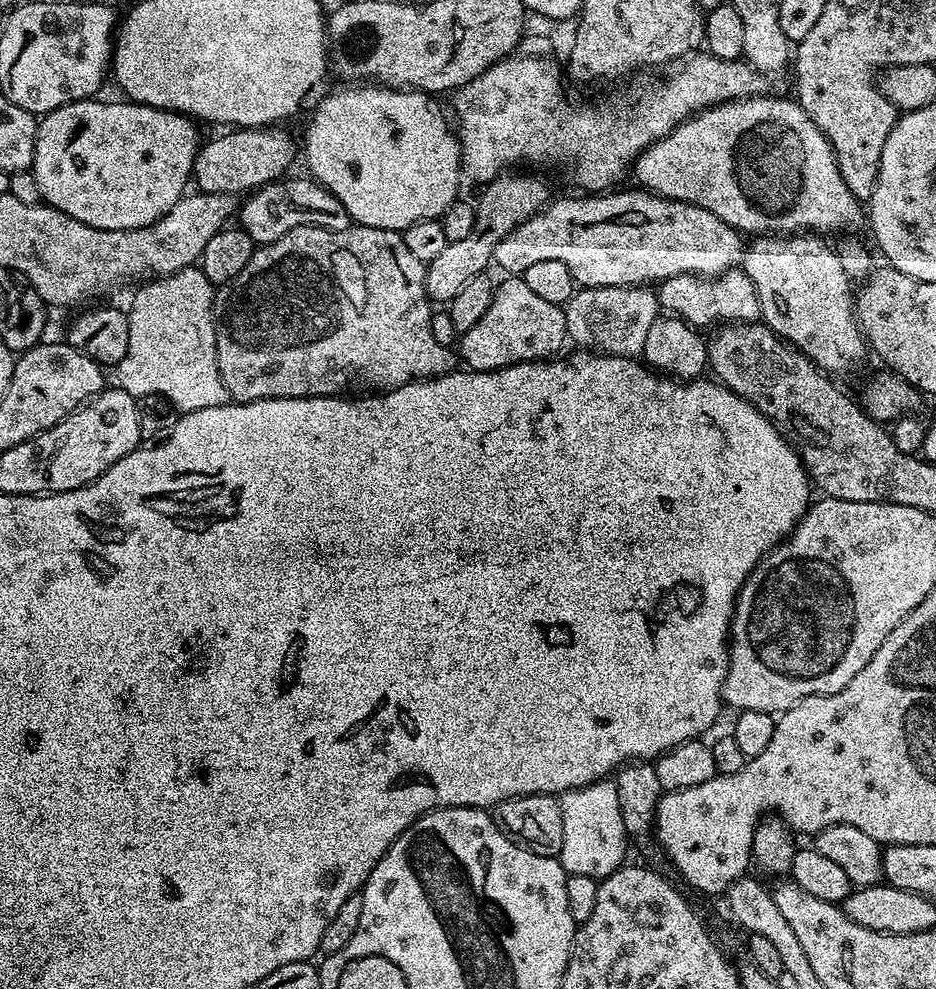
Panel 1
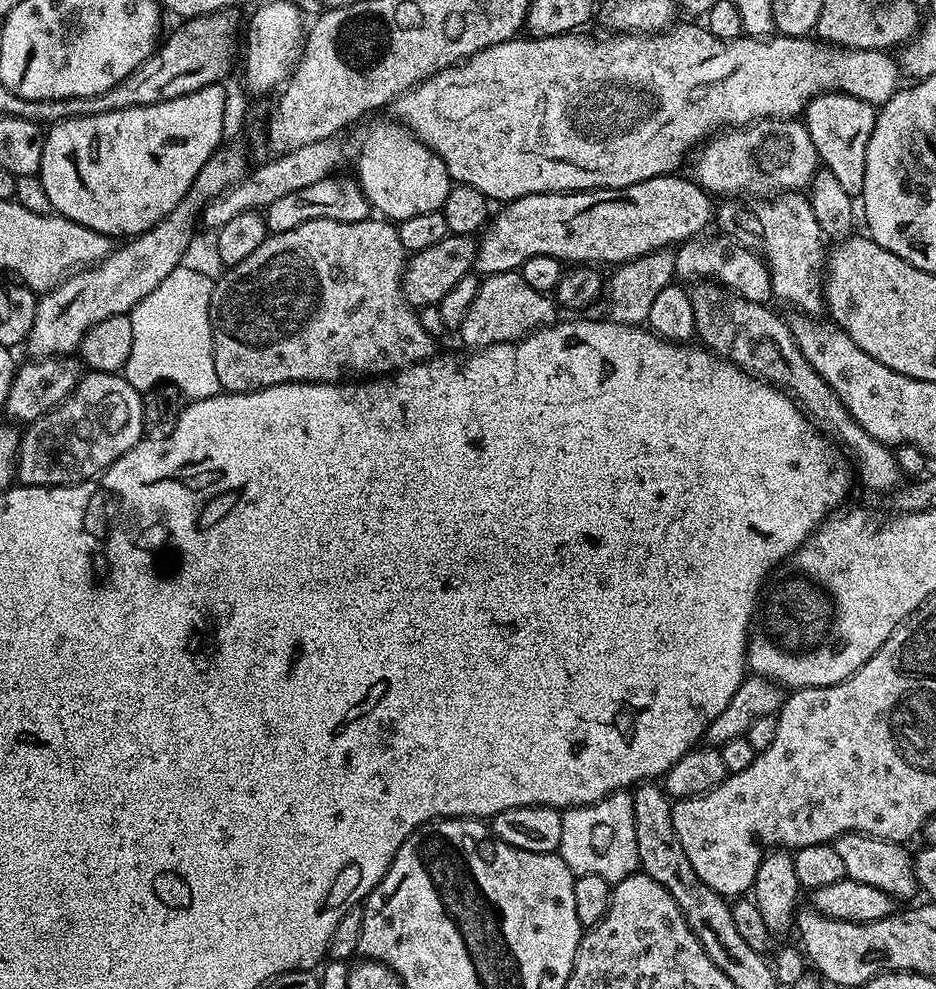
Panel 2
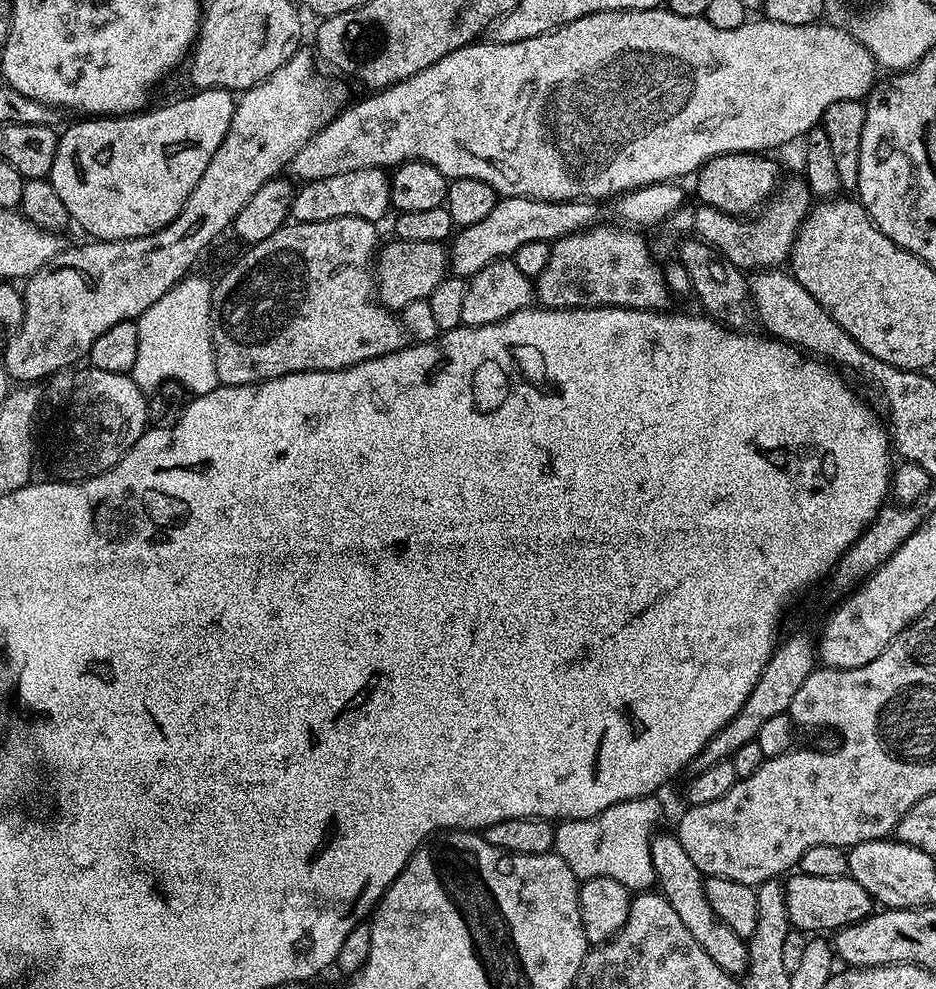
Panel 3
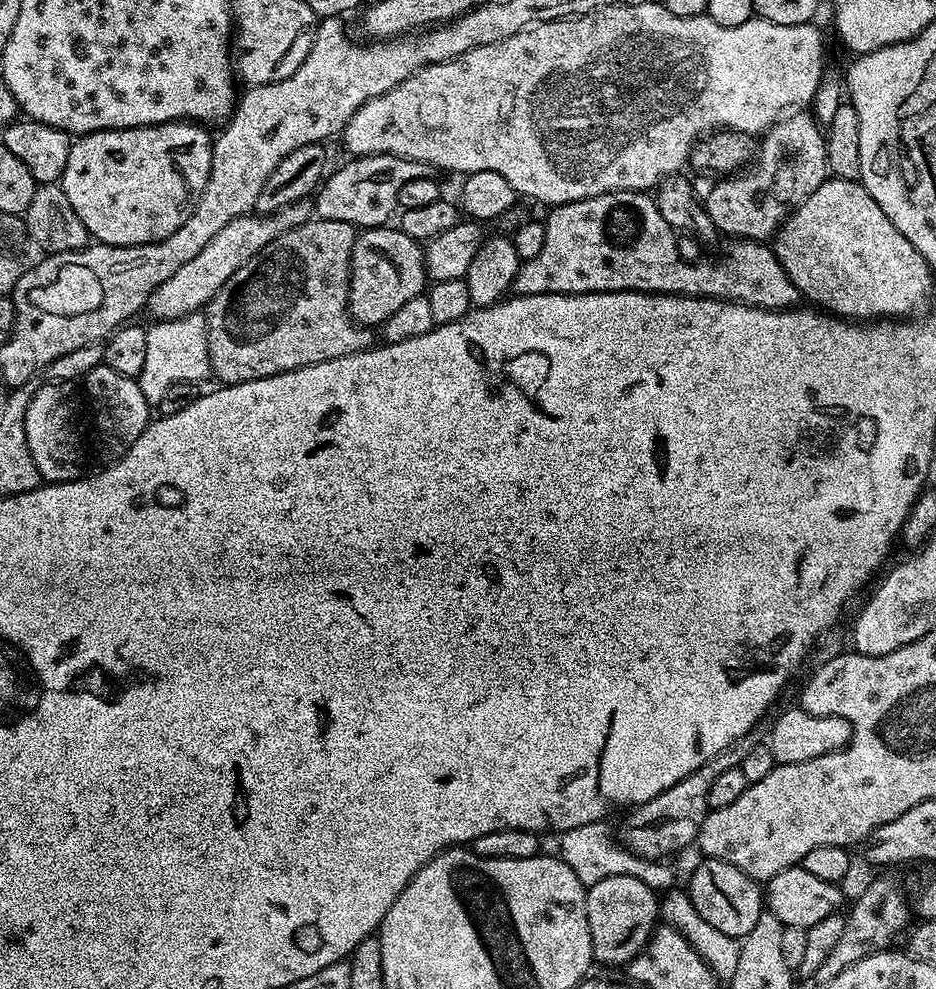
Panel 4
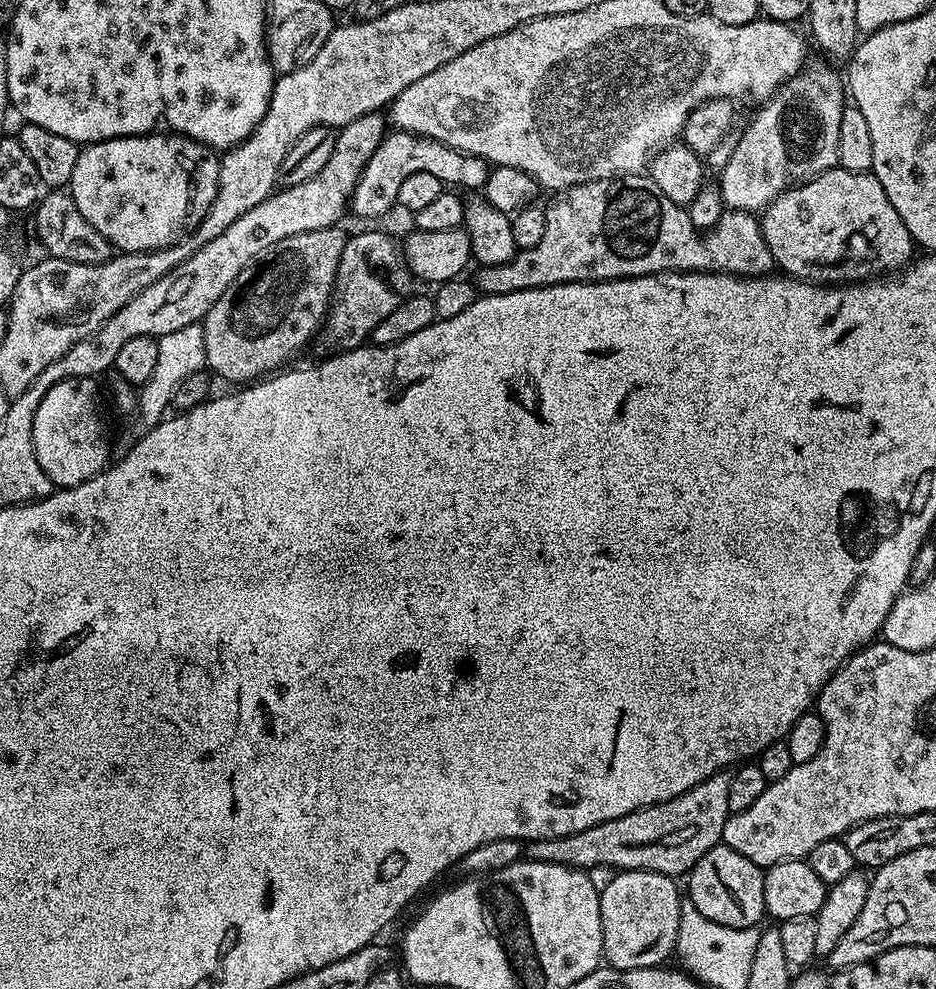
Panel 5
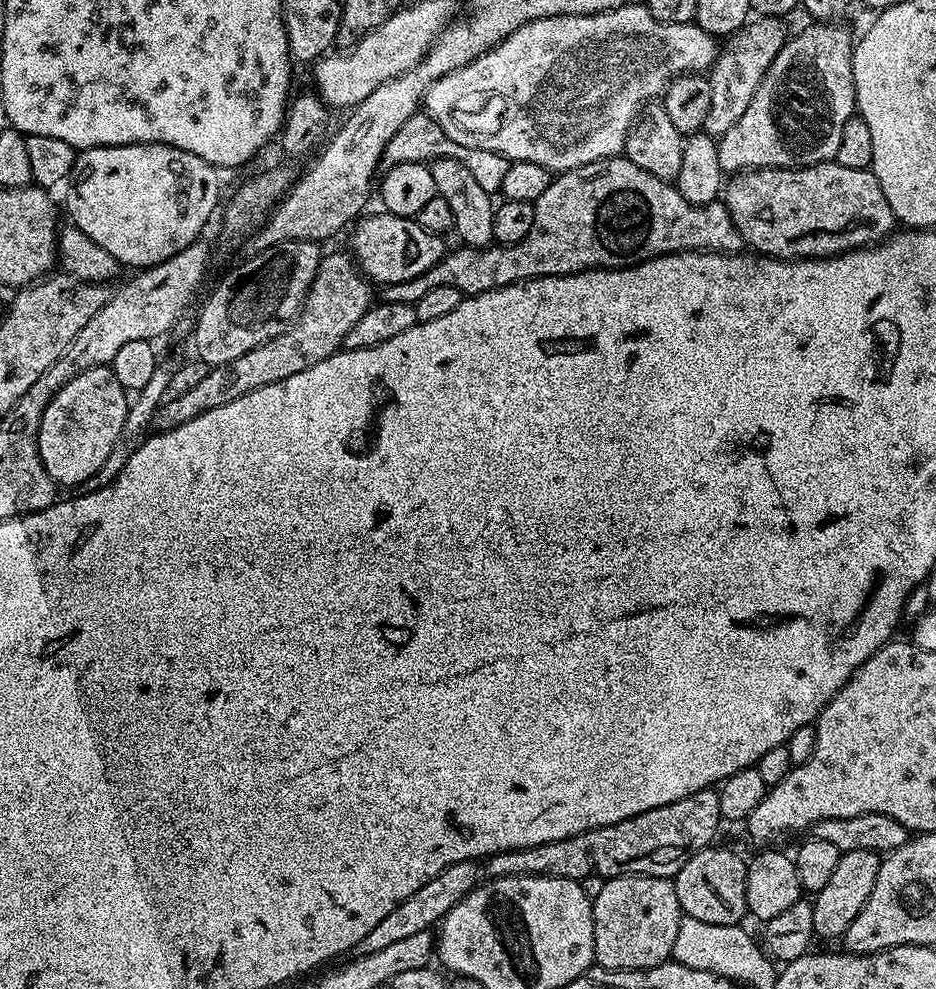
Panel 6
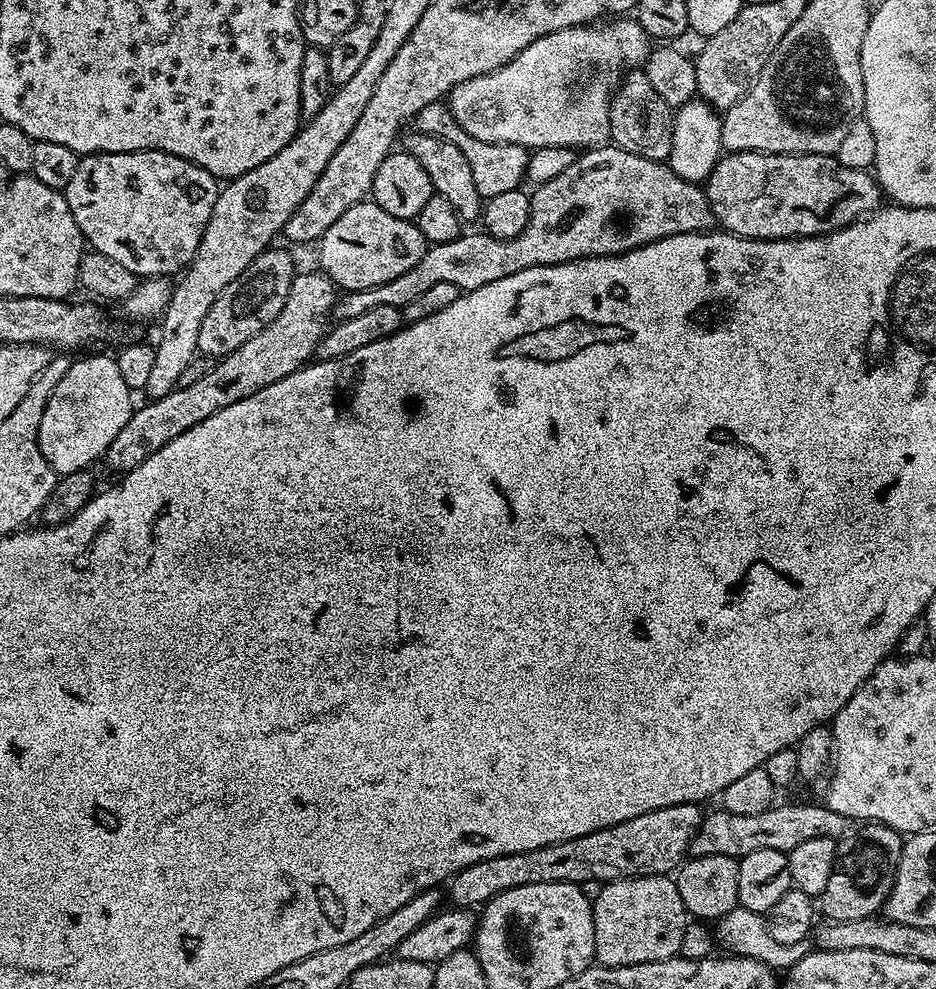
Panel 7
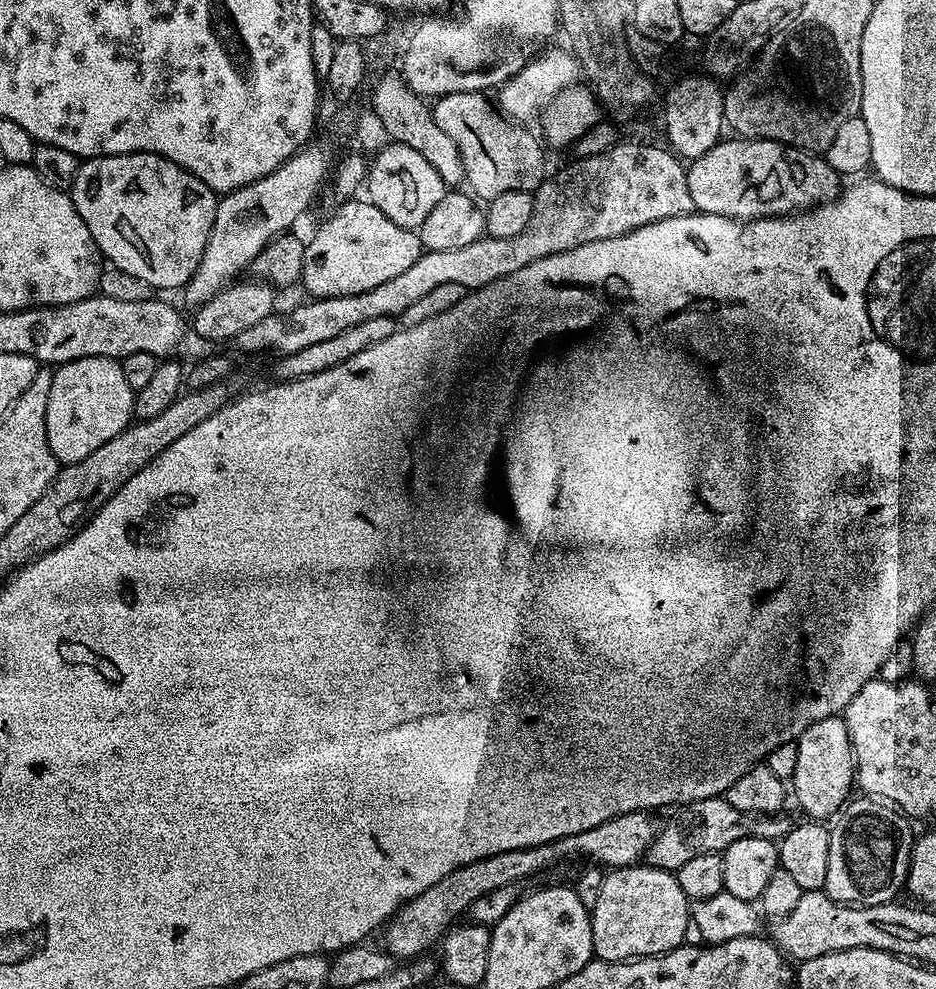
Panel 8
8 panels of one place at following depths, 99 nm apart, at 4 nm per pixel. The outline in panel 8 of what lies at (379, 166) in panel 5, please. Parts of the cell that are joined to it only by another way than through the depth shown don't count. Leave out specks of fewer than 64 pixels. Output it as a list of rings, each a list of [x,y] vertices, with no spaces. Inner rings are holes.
[[[455,92],[439,97],[431,105],[432,117],[434,122],[438,122],[438,130],[442,130],[442,134],[450,134],[450,139],[458,148],[464,167],[464,184],[470,189],[471,195],[480,202],[492,200],[498,194],[505,193],[506,190],[535,193],[540,183],[546,178],[544,152],[540,149],[541,141],[538,136],[538,141],[536,141],[535,134],[527,132],[524,129],[527,127],[523,123],[513,122],[501,115],[494,107],[493,101],[491,104],[486,97],[484,92]]]

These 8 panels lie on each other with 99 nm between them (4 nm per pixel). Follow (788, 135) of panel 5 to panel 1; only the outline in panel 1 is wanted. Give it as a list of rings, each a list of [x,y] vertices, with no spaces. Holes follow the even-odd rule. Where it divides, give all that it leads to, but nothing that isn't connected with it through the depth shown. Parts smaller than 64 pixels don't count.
[[[729,270],[715,278],[703,276],[672,276],[659,281],[659,307],[673,317],[680,317],[687,324],[703,330],[707,324],[721,322],[756,322],[761,319],[758,294],[752,279],[742,270]],[[719,320],[724,320],[720,321]]]

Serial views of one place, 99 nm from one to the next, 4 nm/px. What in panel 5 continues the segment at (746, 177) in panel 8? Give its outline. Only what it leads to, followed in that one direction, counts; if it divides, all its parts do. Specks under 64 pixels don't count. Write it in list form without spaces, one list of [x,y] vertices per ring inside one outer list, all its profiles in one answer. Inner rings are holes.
[[[839,166],[829,168],[811,180],[784,189],[776,199],[767,204],[758,221],[775,267],[781,273],[798,280],[825,286],[859,282],[873,274],[903,269],[913,259],[914,241],[910,230],[906,230],[906,222],[898,218],[898,210],[890,206],[890,198],[886,198],[882,182],[878,182],[871,171],[851,172]]]

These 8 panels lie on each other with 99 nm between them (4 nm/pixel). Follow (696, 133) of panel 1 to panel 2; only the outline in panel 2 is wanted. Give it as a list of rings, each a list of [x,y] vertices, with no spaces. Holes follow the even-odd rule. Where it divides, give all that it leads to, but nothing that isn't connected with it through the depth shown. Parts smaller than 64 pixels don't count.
[[[769,118],[713,135],[698,151],[693,173],[711,195],[768,198],[809,187],[819,167],[819,156],[808,129],[792,118]]]

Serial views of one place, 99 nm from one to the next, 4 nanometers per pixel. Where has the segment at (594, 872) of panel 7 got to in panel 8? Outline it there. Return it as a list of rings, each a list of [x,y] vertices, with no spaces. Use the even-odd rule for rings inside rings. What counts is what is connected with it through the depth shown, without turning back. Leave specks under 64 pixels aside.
[[[631,812],[625,816],[614,818],[602,826],[594,826],[594,830],[586,830],[582,834],[574,834],[562,838],[558,842],[550,842],[533,848],[510,850],[506,854],[494,854],[485,860],[470,862],[454,874],[442,878],[442,882],[434,882],[430,890],[422,890],[418,898],[409,904],[403,904],[400,911],[388,921],[383,929],[383,947],[389,956],[399,958],[416,958],[427,950],[431,944],[439,945],[442,937],[457,923],[459,916],[463,917],[468,907],[482,894],[490,894],[494,890],[502,890],[511,884],[523,885],[523,880],[544,872],[547,868],[556,868],[567,860],[593,860],[593,865],[604,870],[630,868],[639,865],[647,857],[648,848],[654,842],[657,833],[662,828],[661,822],[655,820],[655,815],[647,812]]]

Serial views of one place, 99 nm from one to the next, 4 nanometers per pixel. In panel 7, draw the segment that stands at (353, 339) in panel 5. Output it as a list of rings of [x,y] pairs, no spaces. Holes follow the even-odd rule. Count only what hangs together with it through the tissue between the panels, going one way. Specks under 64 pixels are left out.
[[[297,271],[292,279],[290,294],[286,298],[286,306],[282,306],[282,314],[270,322],[250,342],[242,342],[238,350],[228,356],[221,356],[213,363],[210,374],[198,378],[198,382],[185,388],[176,388],[166,398],[158,398],[137,407],[132,416],[118,430],[118,438],[110,442],[106,453],[106,461],[116,474],[134,470],[147,456],[162,450],[166,442],[174,442],[178,434],[186,434],[190,426],[198,426],[210,418],[210,414],[218,414],[218,410],[226,410],[226,406],[234,406],[242,398],[250,398],[258,394],[266,386],[294,374],[305,367],[316,356],[316,348],[330,324],[338,299],[338,289],[325,272]]]

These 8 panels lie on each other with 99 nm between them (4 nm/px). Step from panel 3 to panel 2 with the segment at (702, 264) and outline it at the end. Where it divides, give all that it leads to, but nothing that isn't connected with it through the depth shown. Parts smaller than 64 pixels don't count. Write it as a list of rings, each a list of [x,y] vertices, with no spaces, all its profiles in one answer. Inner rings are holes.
[[[715,282],[697,283],[690,295],[696,323],[695,335],[703,347],[738,365],[743,372],[749,372],[757,380],[787,392],[815,427],[817,424],[826,435],[833,436],[838,443],[848,447],[855,475],[856,472],[860,475],[861,482],[870,491],[891,494],[901,487],[900,464],[892,457],[893,449],[870,438],[870,434],[866,434],[866,430],[854,422],[838,394],[834,394],[832,387],[817,374],[814,366],[806,362],[802,350],[798,350],[783,315],[775,316],[767,303],[759,304],[737,296],[729,288]]]

